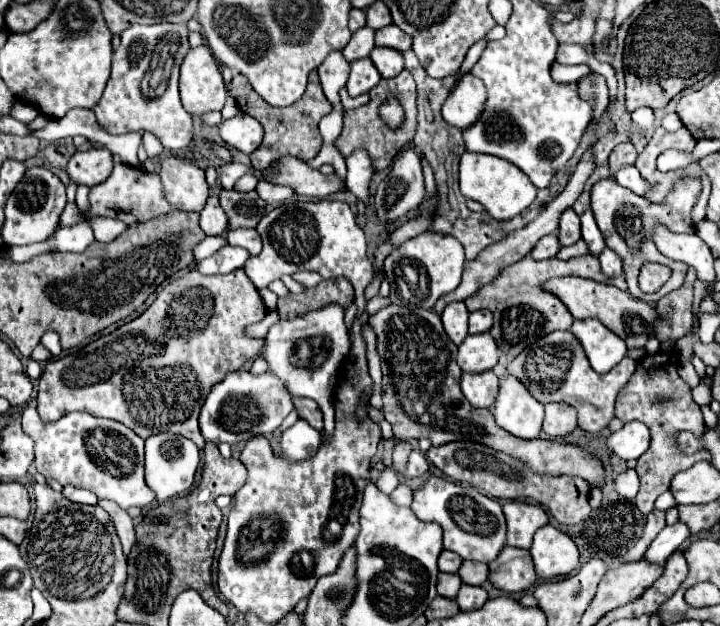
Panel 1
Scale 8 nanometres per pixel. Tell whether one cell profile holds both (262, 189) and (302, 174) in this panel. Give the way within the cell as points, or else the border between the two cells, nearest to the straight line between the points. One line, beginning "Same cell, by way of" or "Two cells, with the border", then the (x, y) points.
Two cells, with the border (263, 178), (264, 181), (273, 184), (291, 187), (296, 193)

